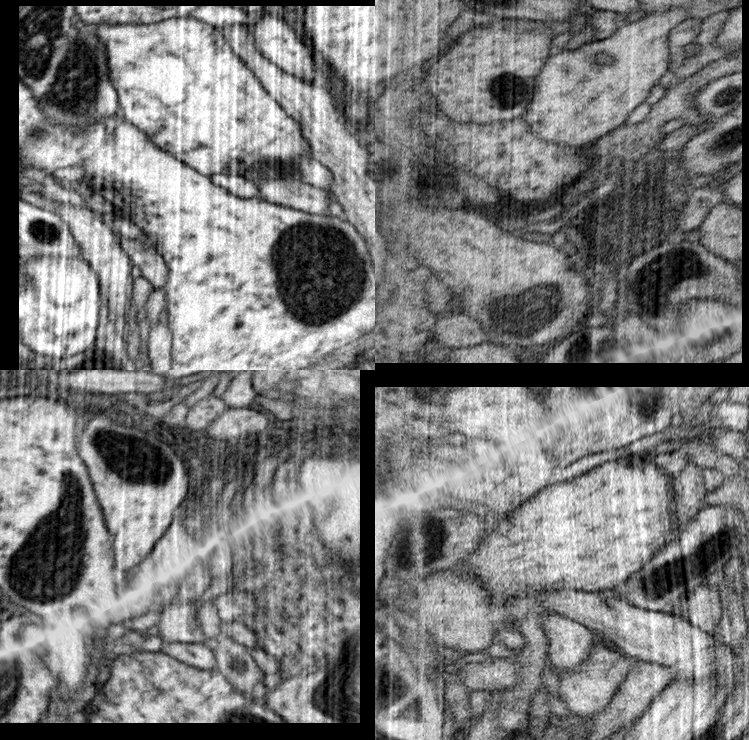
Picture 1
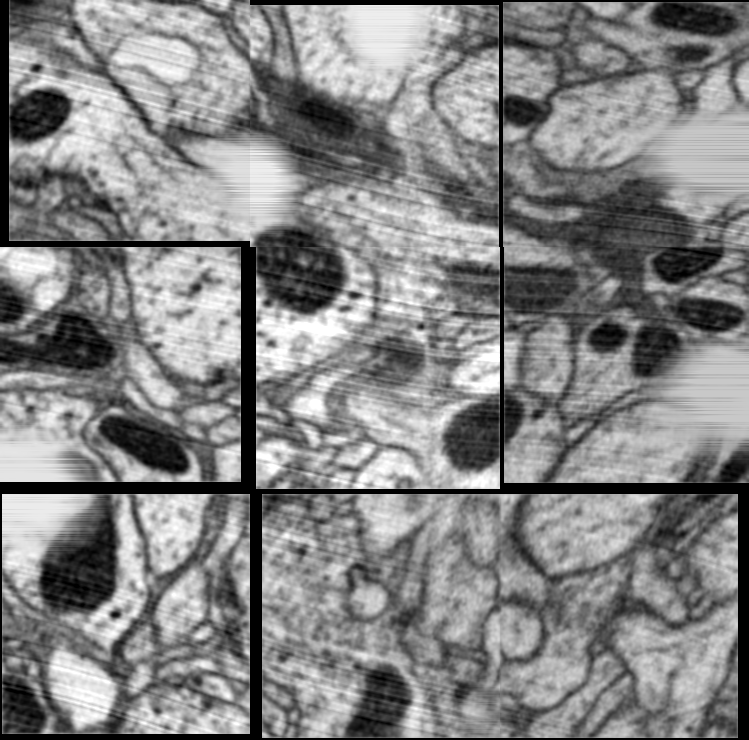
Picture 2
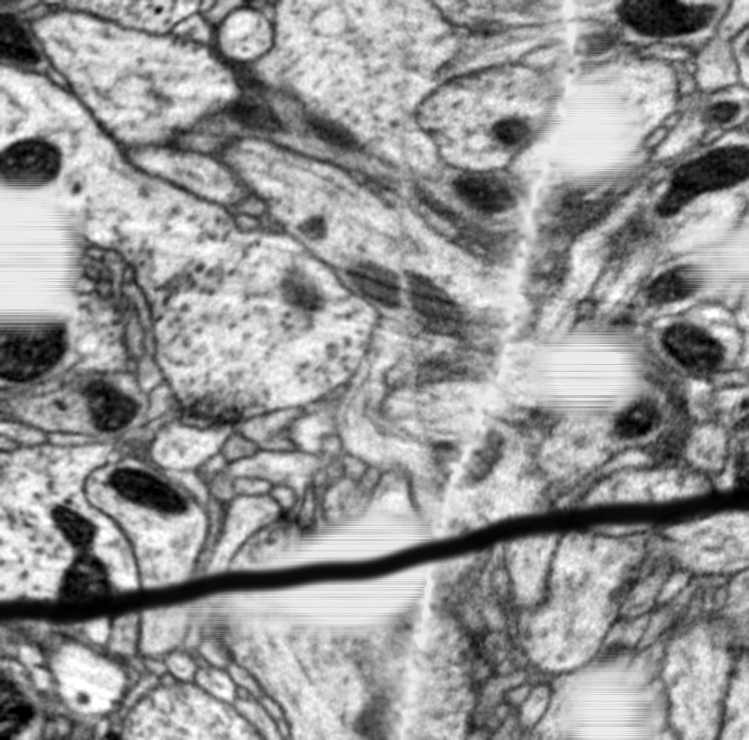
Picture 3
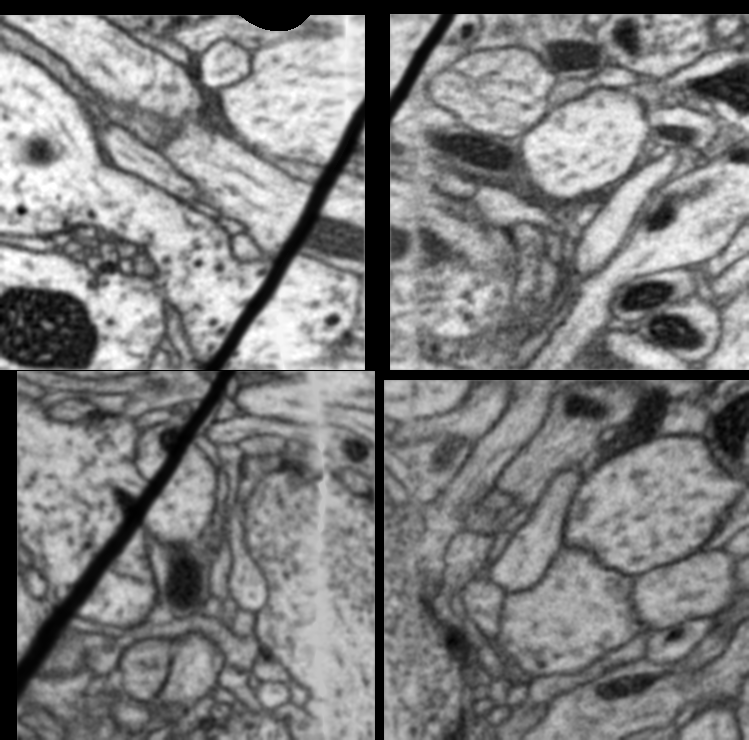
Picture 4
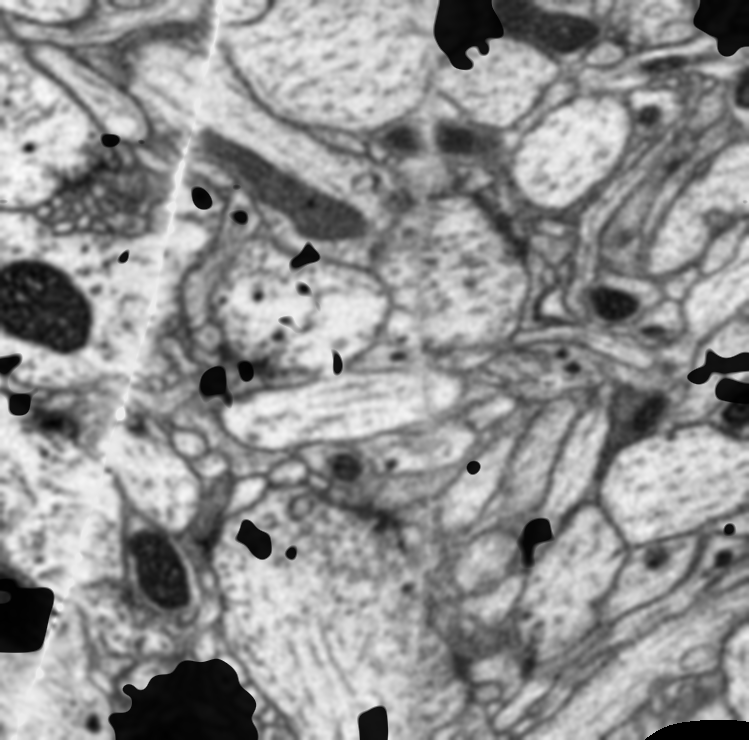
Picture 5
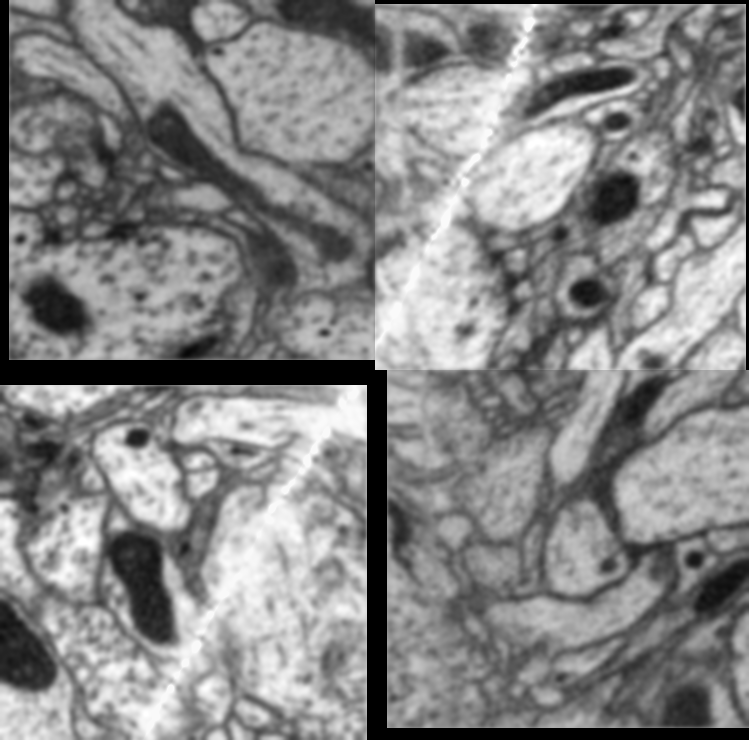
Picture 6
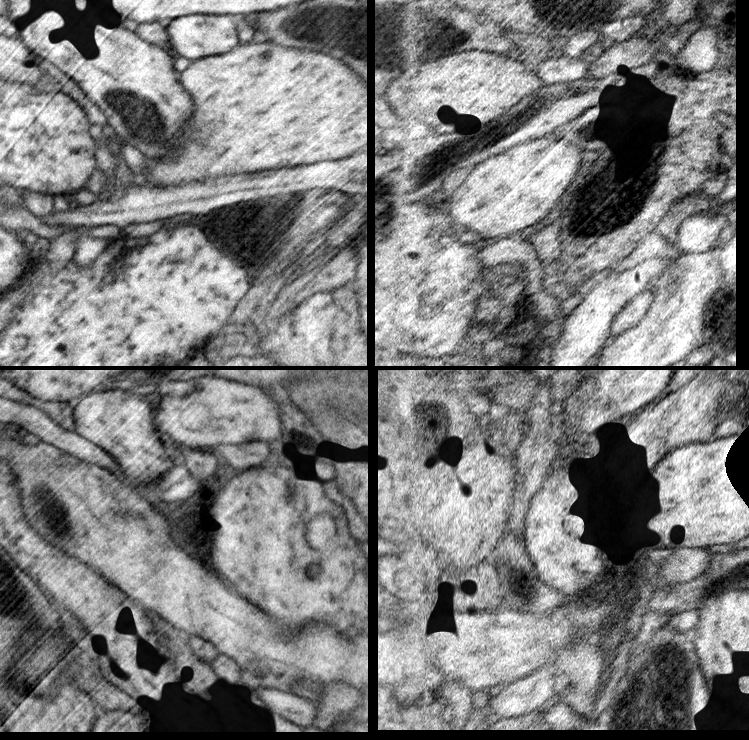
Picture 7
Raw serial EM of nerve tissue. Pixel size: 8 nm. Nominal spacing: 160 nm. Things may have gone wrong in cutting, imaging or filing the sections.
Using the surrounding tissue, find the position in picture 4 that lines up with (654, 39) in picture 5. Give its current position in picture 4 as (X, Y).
(646, 66)

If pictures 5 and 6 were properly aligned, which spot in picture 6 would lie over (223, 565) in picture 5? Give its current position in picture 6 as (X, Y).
(214, 584)

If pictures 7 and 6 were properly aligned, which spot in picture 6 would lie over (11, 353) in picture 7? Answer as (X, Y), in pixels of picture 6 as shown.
(26, 348)

